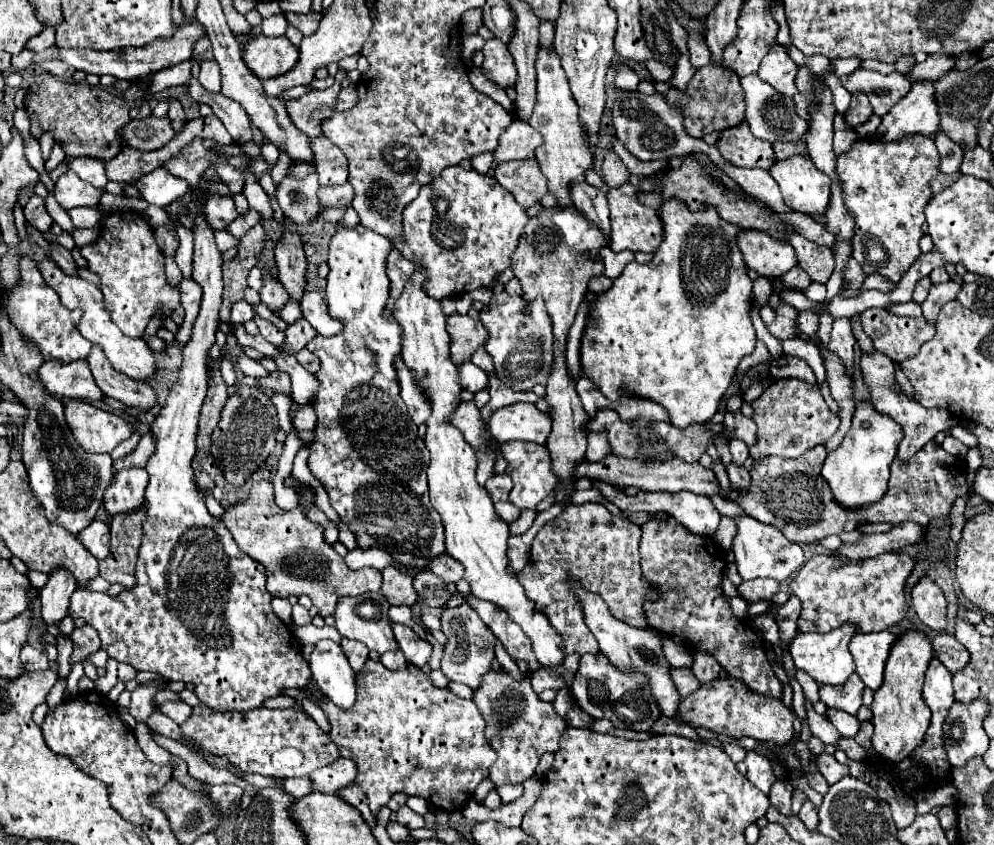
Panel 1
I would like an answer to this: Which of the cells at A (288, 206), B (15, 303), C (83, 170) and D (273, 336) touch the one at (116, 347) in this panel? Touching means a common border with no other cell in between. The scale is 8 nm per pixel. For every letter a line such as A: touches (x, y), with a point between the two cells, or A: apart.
A: apart
B: touches (63, 305)
C: apart
D: apart

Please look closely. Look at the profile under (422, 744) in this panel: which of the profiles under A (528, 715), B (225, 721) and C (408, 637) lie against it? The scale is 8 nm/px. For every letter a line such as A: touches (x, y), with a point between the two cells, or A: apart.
A: touches (486, 736)
B: touches (334, 744)
C: touches (413, 665)

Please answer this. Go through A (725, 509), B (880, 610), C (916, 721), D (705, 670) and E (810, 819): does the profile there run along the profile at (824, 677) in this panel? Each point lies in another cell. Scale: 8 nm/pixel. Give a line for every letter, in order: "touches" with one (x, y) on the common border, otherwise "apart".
A: apart
B: touches (831, 630)
C: apart
D: apart
E: apart

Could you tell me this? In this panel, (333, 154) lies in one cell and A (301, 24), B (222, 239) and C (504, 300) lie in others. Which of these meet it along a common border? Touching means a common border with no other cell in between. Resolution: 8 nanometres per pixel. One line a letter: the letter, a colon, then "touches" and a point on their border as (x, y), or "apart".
A: apart
B: apart
C: apart

